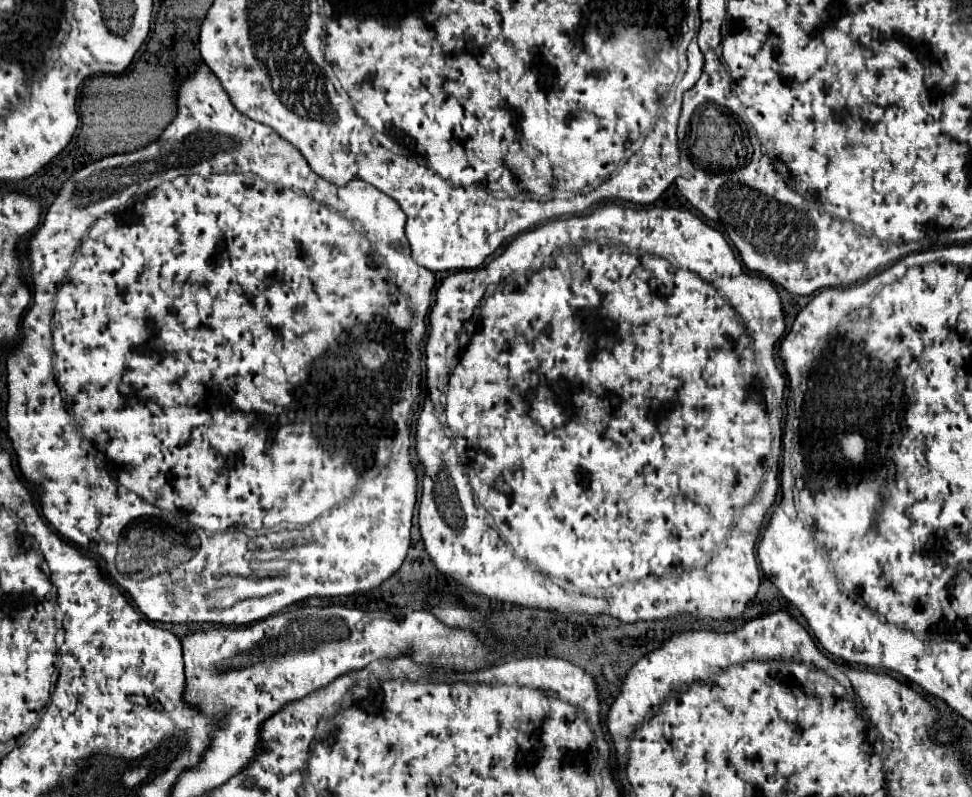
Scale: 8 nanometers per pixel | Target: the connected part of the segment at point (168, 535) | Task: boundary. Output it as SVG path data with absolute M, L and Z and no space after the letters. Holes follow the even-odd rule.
M201 61L201 67L197 67L197 71L193 71L193 73L191 73L191 75L189 75L189 79L185 79L185 81L183 81L183 83L181 83L181 85L179 85L179 91L177 91L177 115L175 115L175 119L173 119L173 121L171 121L171 125L169 125L169 127L167 127L167 129L165 129L165 131L163 131L163 133L161 133L161 137L159 137L159 139L157 139L157 141L155 141L155 143L151 143L151 145L147 145L147 147L143 147L143 149L139 149L139 151L133 151L133 153L123 153L123 155L111 155L111 157L105 157L105 159L99 159L99 161L95 161L95 163L89 163L89 165L85 165L85 167L83 167L83 169L79 169L79 171L75 171L75 173L73 173L73 177L71 177L71 179L67 179L67 181L65 181L65 183L63 183L63 185L61 185L61 189L59 189L59 193L57 193L57 197L55 197L55 201L53 201L53 203L51 203L51 207L49 207L49 211L47 211L47 215L45 215L45 219L43 219L43 223L41 223L41 227L39 227L39 229L37 229L37 231L35 231L35 233L33 233L33 235L31 235L31 237L29 237L29 243L27 243L27 257L29 257L29 277L31 277L31 291L33 291L33 305L31 305L31 307L29 307L29 309L27 309L27 313L25 313L25 317L23 317L23 323L21 323L21 337L19 337L19 341L17 341L17 343L15 343L15 345L13 345L13 347L11 347L11 349L9 349L9 355L7 355L7 361L5 361L5 367L7 367L7 389L9 389L9 401L7 401L7 423L9 423L9 429L7 429L7 435L9 435L9 439L11 439L11 443L13 443L13 449L15 449L15 453L17 453L17 463L19 463L19 469L21 469L21 475L23 475L23 477L25 477L25 479L27 479L27 481L29 481L29 483L31 483L31 485L33 485L33 487L35 487L35 491L37 491L37 499L39 499L39 505L41 505L41 511L43 511L43 517L45 517L45 519L47 519L47 521L49 521L49 523L51 523L51 525L53 525L53 527L55 527L55 531L57 531L57 533L61 533L61 535L63 535L63 537L65 537L65 539L69 539L69 541L73 541L73 543L75 543L75 545L79 545L79 547L81 547L81 549L87 549L87 551L91 551L91 553L97 553L97 555L99 555L99 557L101 557L101 559L103 559L103 563L105 563L105 571L107 571L107 575L109 575L109 577L111 577L111 579L113 579L113 581L115 581L115 583L117 583L117 585L119 585L119 587L121 587L121 589L123 589L123 591L125 591L125 593L127 593L127 595L129 595L129 597L131 597L131 599L133 599L133 603L135 603L135 605L137 605L137 609L139 609L139 611L141 611L141 613L143 613L143 615L145 615L145 617L147 617L147 619L149 619L149 621L155 621L155 623L203 623L203 622L207 622L207 623L213 623L213 619L203 619L203 613L205 613L205 615L207 615L207 613L209 613L209 611L211 611L211 609L225 609L225 607L237 607L237 611L241 611L241 607L245 607L245 611L249 611L249 607L253 607L253 615L261 615L261 620L262 620L262 619L265 619L265 618L267 618L267 617L269 617L269 616L270 616L270 615L272 615L272 614L274 614L274 613L275 613L275 614L277 614L277 613L278 613L278 612L279 612L279 611L280 611L280 610L281 610L281 609L282 609L282 608L283 608L283 607L285 607L285 606L287 606L287 605L289 605L289 604L291 604L291 603L293 603L293 602L295 602L295 601L296 601L296 602L297 602L297 601L303 601L303 600L305 600L305 599L309 599L309 598L310 598L310 597L341 597L341 595L353 595L353 593L359 593L359 591L371 591L371 589L375 589L375 587L379 587L379 585L381 585L381 583L383 583L383 581L385 581L385 579L389 579L389 577L391 577L391 575L393 575L393 573L395 573L395 571L397 571L397 569L399 569L399 567L401 567L401 563L403 563L403 559L405 559L405 555L407 555L407 549L409 549L409 529L411 529L411 517L413 517L413 507L415 507L415 497L417 497L417 465L415 465L415 463L413 463L413 459L411 459L411 453L409 453L409 449L411 449L411 427L413 427L413 421L415 421L415 415L417 415L417 411L419 411L419 397L421 397L421 341L423 341L423 337L425 337L425 333L427 333L427 325L425 325L425 317L427 317L427 313L429 313L429 307L431 307L431 293L433 293L433 287L435 287L435 275L433 275L433 273L431 273L431 271L429 271L429 269L425 269L425 267L421 267L421 265L417 265L417 263L413 263L413 257L411 257L411 251L409 251L409 241L407 241L407 239L405 239L405 219L407 219L407 217L405 217L405 213L403 213L403 211L401 211L401 207L399 207L399 205L397 205L397 201L393 201L393 199L391 199L391 197L387 197L387 195L385 195L385 193L381 193L381 191L379 191L379 189L375 189L375 187L373 187L373 185L369 185L369 183L365 183L365 181L361 181L361 179L353 179L353 181L349 181L349 183L347 183L347 185L345 185L345 187L337 187L337 185L333 185L333 183L325 183L325 179L321 179L321 177L319 177L319 175L317 175L317 173L313 173L313 171L311 171L311 169L309 169L309 165L307 165L307 161L305 161L305 159L303 159L303 157L301 157L301 155L299 155L299 153L297 153L297 149L295 149L295 147L291 147L291 145L289 145L289 143L287 143L287 141L285 141L285 139L281 139L281 137L279 137L279 135L277 135L277 133L275 133L275 131L273 131L273 129L271 129L271 127L267 127L267 125L261 125L261 123L257 123L257 121L253 121L253 119L247 119L247 117L245 117L245 115L241 115L241 113L239 113L239 111L237 111L237 109L235 109L235 107L233 107L233 103L231 103L231 101L229 101L229 97L227 97L227 93L225 93L225 89L223 89L223 87L221 87L221 83L219 83L219 79L217 79L217 77L215 77L215 75L213 75L213 73L211 73L211 71L209 71L209 67L205 67L205 63L203 63L203 61ZM337 339L339 339L339 345L337 345L337 347L333 347L333 355L331 355L331 357L329 357L329 355L327 355L327 357L325 357L325 377L323 377L323 353L325 353L325 351L327 351L327 349L329 349L329 347L331 347L331 345L333 345L333 343L335 343L335 341L337 341ZM315 367L317 367L317 383L309 383L309 379L311 379L311 371L313 371L313 369L315 369ZM61 391L63 391L63 393L65 393L65 397L67 397L67 399L69 399L69 403L73 403L73 417L71 417L71 415L69 415L69 411L67 411L67 407L65 407L65 403L63 403L63 397L61 397ZM261 423L263 423L263 425L265 425L265 423L267 423L267 425L265 425L265 427L267 427L267 429L265 429L265 431L263 431L263 435L261 435ZM83 441L85 441L85 447L87 447L87 449L91 449L91 453L99 453L99 455L101 455L101 457L99 457L99 459L97 459L97 461L99 461L99 465L103 465L103 467L105 467L105 469L107 469L107 471L109 471L109 473L107 473L107 471L105 471L105 469L103 469L103 467L99 467L99 465L97 465L97 461L95 461L95 457L93 457L93 455L91 455L91 453L89 453L89 451L85 451L85 449L83 449L83 445L81 445L81 443L83 443ZM137 499L143 499L143 501L145 501L145 503L153 503L153 505L155 505L155 507L159 507L159 509L163 509L163 511L165 511L165 521L149 521L149 517L147 517L147 515L143 515L143 517L137 517L137 515L141 515L141 507L137 507ZM189 521L191 521L191 523L195 523L195 525L199 525L199 527L201 527L201 529L205 529L205 531L207 531L207 533L213 533L213 535L219 535L219 533L237 533L237 531L245 531L245 529L251 529L251 531L259 531L259 529L263 529L263 531L259 531L259 533L251 533L251 541L249 541L249 540L248 540L248 539L249 539L249 537L247 537L247 535L229 535L229 537L231 537L231 541L233 541L233 537L234 537L234 547L223 547L223 549L224 549L224 565L213 565L213 557L215 557L215 555L221 555L221 543L213 543L213 539L209 539L209 543L205 543L205 547L201 547L201 551L195 551L195 553L193 553L193 525L191 525L191 523L189 523ZM279 523L293 523L293 525L299 525L299 527L301 527L301 529L303 529L303 527L307 527L307 529L303 529L303 531L305 531L305 543L303 543L303 545L299 545L299 547L293 547L293 545L297 545L297 543L301 543L301 541L303 541L303 533L301 533L301 529L283 529L283 531L271 531L271 529L273 529L273 527L275 527L275 525L279 525ZM267 569L271 569L271 581L273 581L273 591L285 591L285 583L287 583L287 585L289 585L289 591L285 591L285 593L273 593L273 591L269 591L269 593L267 593L267 583L269 583L269 581L265 581L265 577L267 577Z

